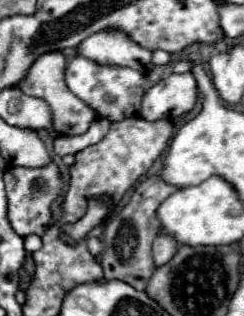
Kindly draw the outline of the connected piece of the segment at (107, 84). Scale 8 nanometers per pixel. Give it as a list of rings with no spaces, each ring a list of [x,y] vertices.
[[[76,55],[72,63],[66,67],[66,85],[100,119],[122,121],[128,117],[136,117],[140,113],[140,101],[144,97],[144,75],[140,71],[128,67],[98,65],[92,59],[84,59],[82,55]]]

